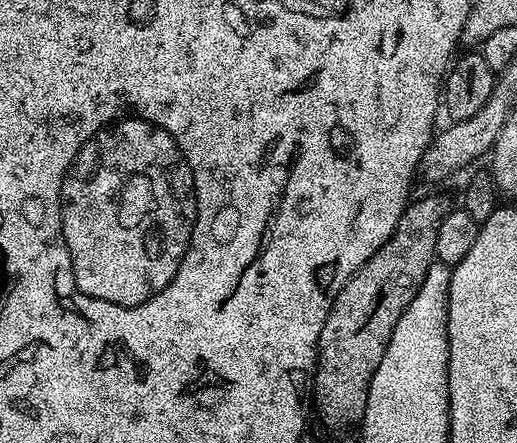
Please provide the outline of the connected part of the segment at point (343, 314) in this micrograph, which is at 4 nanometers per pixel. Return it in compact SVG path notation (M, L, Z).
M428 195L425 199L413 198L386 245L382 245L382 249L378 249L378 253L374 253L374 257L370 257L366 265L362 265L348 278L338 297L332 301L326 325L322 325L314 372L314 411L315 414L316 411L320 414L320 419L326 426L352 427L363 420L374 369L378 369L382 362L382 353L386 353L386 345L390 345L390 337L394 334L394 325L398 325L398 317L406 313L406 305L410 305L410 301L414 301L414 293L422 289L422 281L426 281L430 265L437 262L438 225L442 225L449 210L450 204L440 195Z

